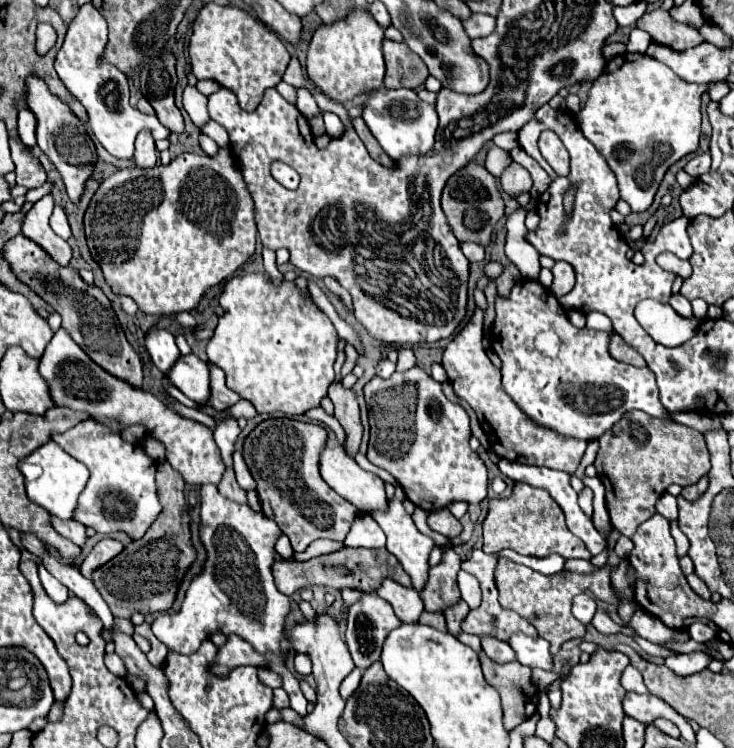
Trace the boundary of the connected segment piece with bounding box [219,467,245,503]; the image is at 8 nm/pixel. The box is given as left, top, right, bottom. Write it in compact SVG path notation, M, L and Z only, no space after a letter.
M229 467L225 469L223 479L221 479L221 483L219 483L219 493L221 493L223 497L227 497L227 499L235 499L235 501L245 503L245 491L239 487L239 483L237 483L237 479L235 479L235 471L229 469Z

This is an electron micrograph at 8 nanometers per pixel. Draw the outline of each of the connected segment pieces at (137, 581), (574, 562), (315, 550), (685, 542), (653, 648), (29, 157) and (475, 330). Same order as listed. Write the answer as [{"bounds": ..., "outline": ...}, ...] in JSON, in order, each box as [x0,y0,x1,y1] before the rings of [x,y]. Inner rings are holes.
[{"bounds":[93,461,197,619],"outline":[[[163,461],[157,469],[157,485],[163,503],[161,515],[141,539],[131,541],[115,559],[99,567],[99,571],[93,575],[93,583],[109,605],[111,613],[121,619],[129,619],[133,613],[147,615],[171,609],[179,583],[197,557],[197,551],[191,545],[191,517],[189,505],[185,501],[185,481],[181,473]]]},{"bounds":[565,559,595,573],"outline":[[[569,559],[565,569],[575,571],[575,573],[591,573],[591,571],[595,571],[595,567],[589,561],[581,561],[581,559]]]},{"bounds":[294,539,343,561],"outline":[[[318,539],[311,543],[309,547],[301,553],[294,553],[294,559],[297,561],[307,561],[313,557],[318,557],[324,554],[329,554],[340,550],[343,547],[343,543],[336,542],[329,539]]]},{"bounds":[670,520,689,557],"outline":[[[673,520],[671,522],[670,531],[675,539],[677,555],[679,555],[679,557],[683,557],[683,555],[688,552],[689,539],[687,539],[687,535],[680,530],[677,520]]]},{"bounds":[634,634,676,658],"outline":[[[637,634],[634,636],[634,640],[643,651],[645,651],[647,654],[651,656],[666,658],[671,655],[676,655],[675,653],[669,651],[665,647],[653,644],[647,641],[646,639],[641,638]]]},{"bounds":[9,137,47,187],"outline":[[[12,137],[9,138],[11,157],[15,163],[15,173],[17,173],[17,185],[23,187],[41,187],[47,181],[47,171],[43,169],[41,161],[31,153],[29,147],[19,143]]]},{"bounds":[443,307,587,473],"outline":[[[475,307],[469,323],[455,335],[455,339],[445,347],[443,353],[443,369],[455,389],[455,393],[465,399],[477,413],[483,429],[489,435],[493,451],[509,461],[527,463],[527,465],[546,466],[551,469],[575,473],[585,449],[587,441],[573,439],[567,435],[559,435],[539,423],[531,421],[509,395],[501,387],[501,371],[491,363],[483,345],[483,311]]]}]

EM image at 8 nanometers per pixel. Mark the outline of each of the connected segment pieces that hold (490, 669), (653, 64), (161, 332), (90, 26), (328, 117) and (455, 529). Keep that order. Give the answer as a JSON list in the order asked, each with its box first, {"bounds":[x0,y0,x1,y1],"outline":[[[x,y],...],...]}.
[{"bounds":[479,653,539,731],"outline":[[[485,653],[479,655],[483,675],[487,683],[497,687],[503,701],[503,725],[513,731],[537,711],[539,689],[531,681],[531,667],[523,667],[517,661],[495,663]]]},{"bounds":[577,53,705,211],"outline":[[[623,53],[609,59],[603,73],[593,81],[585,107],[577,113],[577,123],[583,135],[597,147],[615,171],[621,199],[631,205],[633,211],[647,211],[659,189],[665,171],[681,157],[697,151],[701,135],[701,95],[705,85],[687,83],[677,77],[667,65],[641,53]]]},{"bounds":[145,329,181,373],"outline":[[[149,329],[149,333],[145,335],[145,347],[155,367],[159,367],[163,373],[171,369],[171,363],[175,363],[175,359],[179,359],[181,355],[175,345],[173,333],[167,329]]]},{"bounds":[55,3,171,159],"outline":[[[87,3],[79,9],[77,17],[71,21],[63,47],[55,59],[55,71],[63,85],[85,105],[89,113],[89,125],[101,145],[117,159],[133,159],[135,137],[141,129],[149,129],[157,139],[169,139],[171,131],[165,129],[157,117],[143,115],[129,105],[129,83],[123,71],[115,65],[103,61],[103,51],[107,45],[107,23],[99,11]]]},{"bounds":[323,113,343,137],"outline":[[[323,113],[323,119],[325,119],[325,129],[329,131],[331,137],[337,137],[343,131],[343,123],[341,123],[341,119],[337,115]]]},{"bounds":[427,507,463,535],"outline":[[[447,507],[439,509],[439,511],[431,511],[427,523],[432,530],[441,533],[441,535],[459,535],[463,529],[461,523],[451,515],[451,511]]]}]

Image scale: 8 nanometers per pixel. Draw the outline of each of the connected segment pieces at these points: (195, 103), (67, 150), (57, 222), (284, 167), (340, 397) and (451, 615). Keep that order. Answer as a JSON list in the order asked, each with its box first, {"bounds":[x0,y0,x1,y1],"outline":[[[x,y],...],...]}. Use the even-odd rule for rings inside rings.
[{"bounds":[183,85,209,125],"outline":[[[187,85],[185,91],[183,91],[183,107],[185,107],[185,111],[189,113],[189,117],[195,125],[205,125],[209,121],[207,97],[191,85]]]},{"bounds":[25,75,97,203],"outline":[[[29,75],[25,79],[25,85],[27,85],[27,101],[25,101],[25,105],[37,119],[37,129],[35,129],[37,147],[49,157],[49,161],[61,173],[63,183],[67,187],[69,199],[73,203],[77,203],[81,199],[85,181],[93,173],[93,165],[95,165],[95,159],[97,159],[95,145],[93,145],[91,137],[87,135],[85,123],[71,111],[71,107],[67,103],[63,103],[57,95],[53,95],[49,91],[49,87],[43,83],[41,77]]]},{"bounds":[51,207,71,239],"outline":[[[55,207],[53,209],[53,215],[51,215],[51,229],[61,237],[61,239],[69,239],[71,237],[71,229],[69,229],[69,223],[67,223],[67,215],[61,207]]]},{"bounds":[271,161,299,189],"outline":[[[275,161],[271,165],[271,175],[287,189],[297,189],[297,185],[299,185],[299,173],[295,173],[293,167],[289,167],[287,163]]]},{"bounds":[329,379,363,457],"outline":[[[339,379],[339,381],[335,381],[329,387],[329,399],[335,405],[335,417],[339,419],[339,423],[347,431],[347,445],[345,445],[345,449],[353,457],[357,453],[357,449],[359,449],[361,435],[363,435],[357,395],[351,389],[345,389],[341,385],[341,379]]]},{"bounds":[445,599,469,635],"outline":[[[459,599],[455,605],[451,605],[451,609],[447,609],[445,619],[447,619],[447,629],[451,635],[457,635],[461,631],[461,619],[469,613],[469,607],[463,599]]]}]

